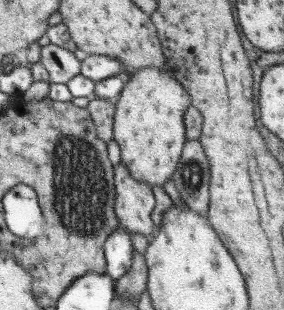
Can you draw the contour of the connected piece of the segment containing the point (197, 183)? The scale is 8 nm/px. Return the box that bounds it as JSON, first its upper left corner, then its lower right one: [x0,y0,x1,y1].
[172,140,211,215]

